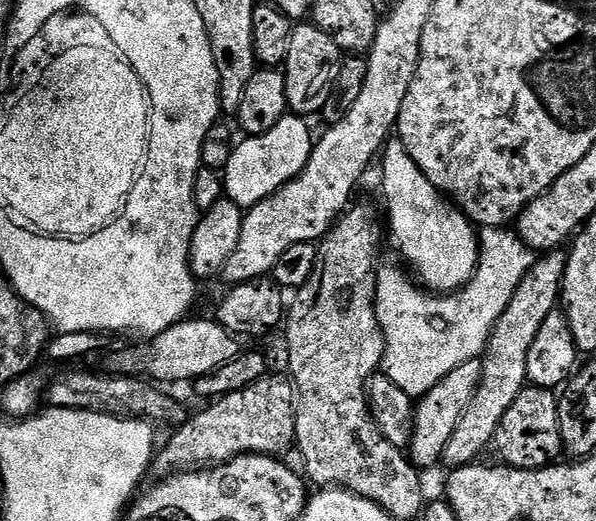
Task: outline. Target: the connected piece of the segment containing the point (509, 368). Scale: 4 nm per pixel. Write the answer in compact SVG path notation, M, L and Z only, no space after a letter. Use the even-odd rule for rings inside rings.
M551 259L543 267L543 275L528 277L520 283L516 289L514 297L511 298L511 303L505 309L505 313L499 322L496 324L495 330L491 334L491 341L487 345L487 350L482 356L481 362L484 366L483 378L479 381L479 386L476 390L474 399L471 400L471 406L464 411L463 416L459 418L459 423L455 426L455 432L449 437L449 441L443 450L442 466L447 466L447 469L456 467L465 467L476 462L475 459L482 453L486 447L492 446L495 438L495 430L501 421L501 417L509 409L509 405L513 405L516 397L523 392L523 388L528 386L527 370L525 369L525 361L529 353L529 345L533 345L533 341L537 337L537 333L544 330L548 326L547 318L551 315L551 310L554 309L555 303L561 299L561 280L565 270L564 260Z

